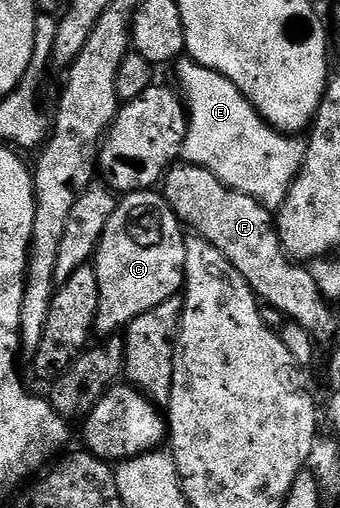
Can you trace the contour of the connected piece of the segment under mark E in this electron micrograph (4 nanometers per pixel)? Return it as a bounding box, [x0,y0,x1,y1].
[175,59,307,210]

